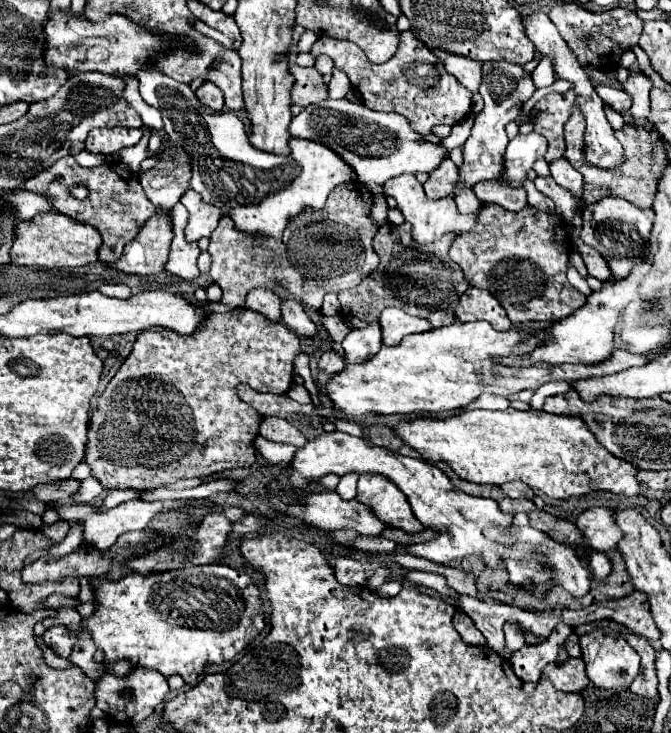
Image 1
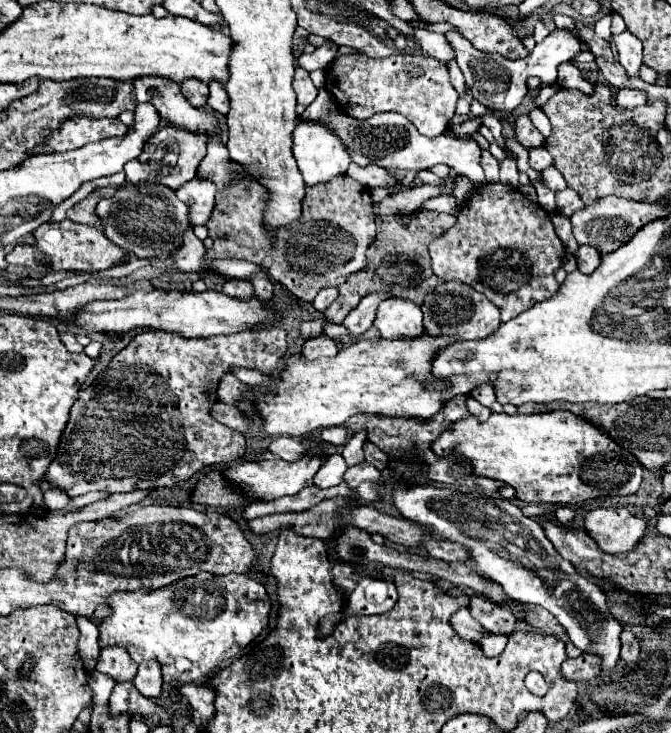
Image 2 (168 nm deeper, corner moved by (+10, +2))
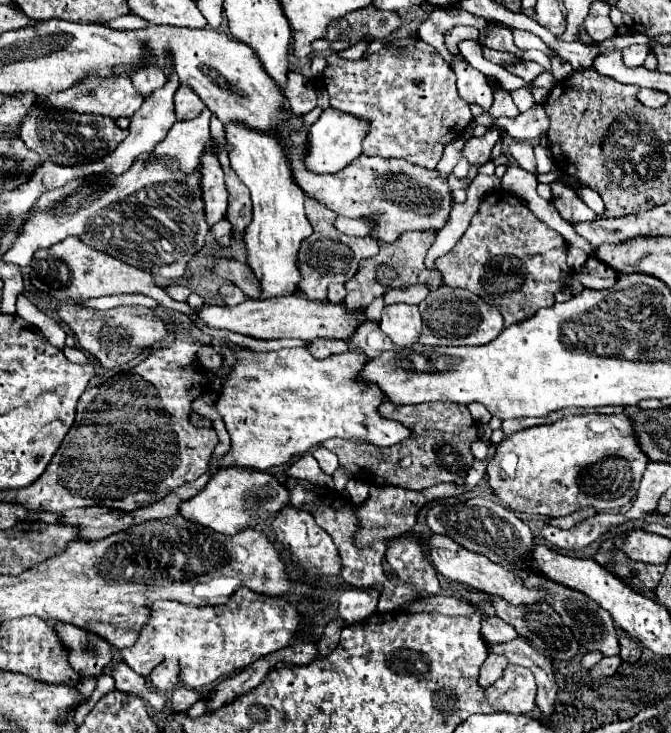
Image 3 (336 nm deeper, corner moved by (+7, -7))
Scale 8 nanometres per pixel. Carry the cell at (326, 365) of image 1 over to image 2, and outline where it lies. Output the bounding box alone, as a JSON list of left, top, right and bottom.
[301,334,339,360]

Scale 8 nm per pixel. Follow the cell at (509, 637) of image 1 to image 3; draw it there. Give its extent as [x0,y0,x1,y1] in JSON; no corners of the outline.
[480,615,516,641]

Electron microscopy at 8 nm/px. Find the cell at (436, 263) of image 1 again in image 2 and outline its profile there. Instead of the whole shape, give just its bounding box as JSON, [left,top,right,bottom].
[323,210,455,324]

